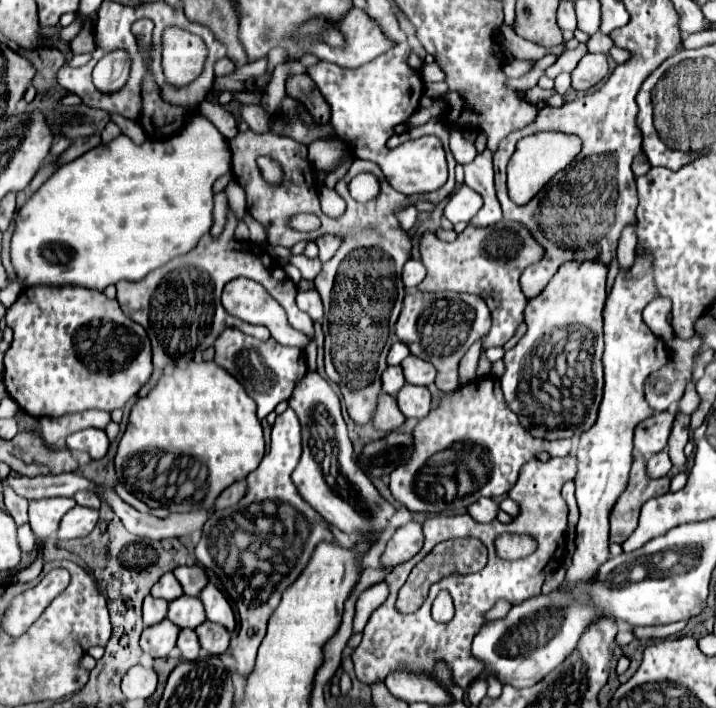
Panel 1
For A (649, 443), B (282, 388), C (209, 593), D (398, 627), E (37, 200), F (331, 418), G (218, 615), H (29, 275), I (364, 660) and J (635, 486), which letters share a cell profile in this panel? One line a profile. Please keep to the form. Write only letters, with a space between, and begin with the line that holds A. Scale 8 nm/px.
A
B
C G
D I
E H
F
J

